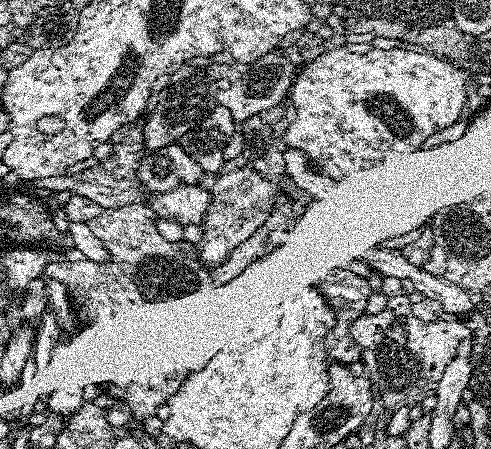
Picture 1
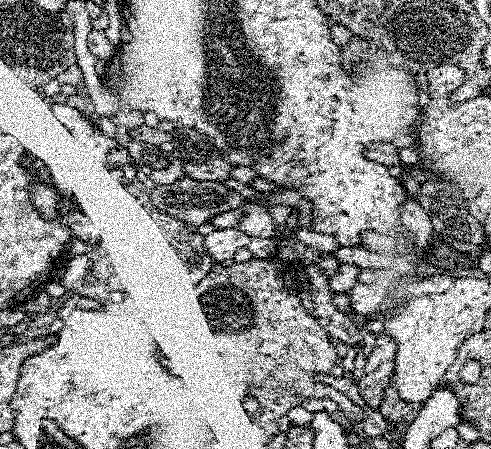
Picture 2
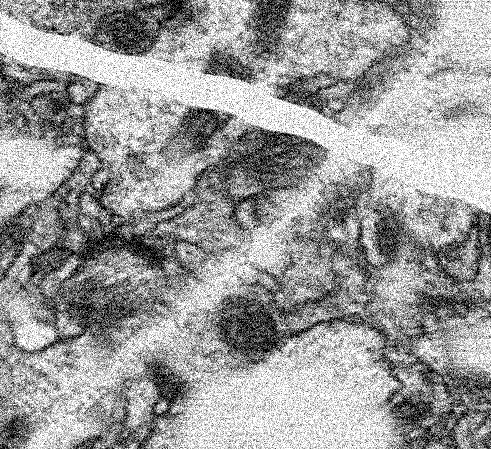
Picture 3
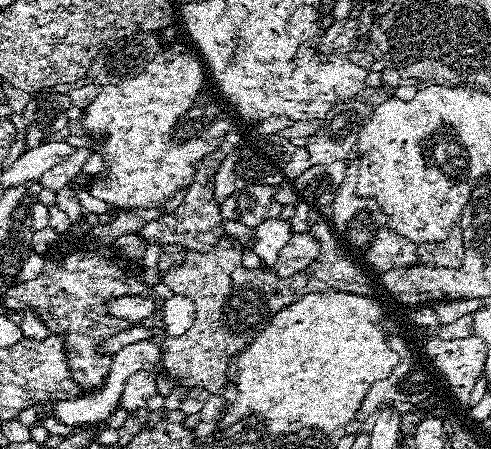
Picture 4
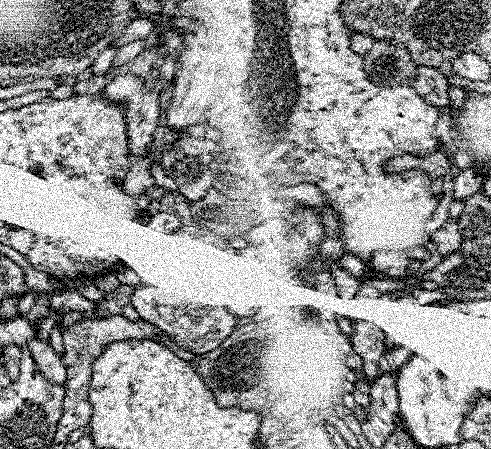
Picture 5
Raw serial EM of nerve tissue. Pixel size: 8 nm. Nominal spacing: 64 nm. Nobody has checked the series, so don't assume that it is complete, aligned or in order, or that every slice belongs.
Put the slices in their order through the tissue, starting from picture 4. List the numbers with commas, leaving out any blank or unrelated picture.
4, 3, 1, 5, 2

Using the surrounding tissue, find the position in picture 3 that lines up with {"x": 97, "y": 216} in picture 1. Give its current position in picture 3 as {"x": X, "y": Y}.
{"x": 204, "y": 263}

